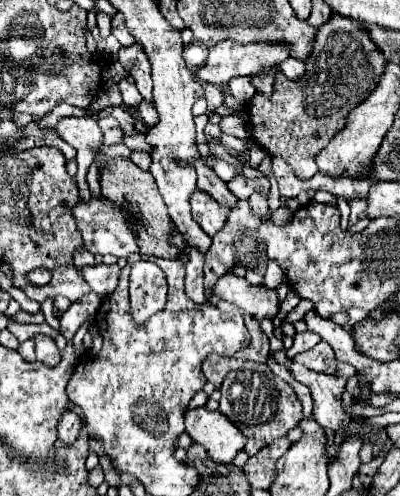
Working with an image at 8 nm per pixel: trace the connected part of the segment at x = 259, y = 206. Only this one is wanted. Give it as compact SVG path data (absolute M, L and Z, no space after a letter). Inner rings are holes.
M252 193L250 195L250 207L252 207L252 211L254 213L258 213L258 215L266 215L270 209L268 209L268 201L266 201L266 195L264 193Z

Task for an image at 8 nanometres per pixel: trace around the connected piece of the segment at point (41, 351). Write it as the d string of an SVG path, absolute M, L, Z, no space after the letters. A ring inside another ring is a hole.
M36 335L34 343L36 343L36 355L38 355L40 363L52 365L52 367L60 363L60 351L58 351L54 339L50 339L46 335Z

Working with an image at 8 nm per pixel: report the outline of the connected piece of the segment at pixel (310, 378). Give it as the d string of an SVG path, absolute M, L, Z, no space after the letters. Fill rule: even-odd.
M300 363L290 365L290 373L296 381L306 385L314 399L314 419L324 429L338 431L342 425L350 423L350 417L342 411L342 393L346 387L344 377L332 377L306 369Z

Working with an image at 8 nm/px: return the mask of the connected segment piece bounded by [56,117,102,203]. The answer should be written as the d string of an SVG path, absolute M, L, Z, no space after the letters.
M62 117L56 125L56 133L66 143L76 147L76 151L78 151L78 155L76 155L76 161L78 161L76 183L80 189L80 199L88 203L92 199L92 195L90 195L90 189L86 183L86 173L94 161L94 151L102 147L102 131L98 127L98 121L90 119L90 117L84 117L84 119Z

